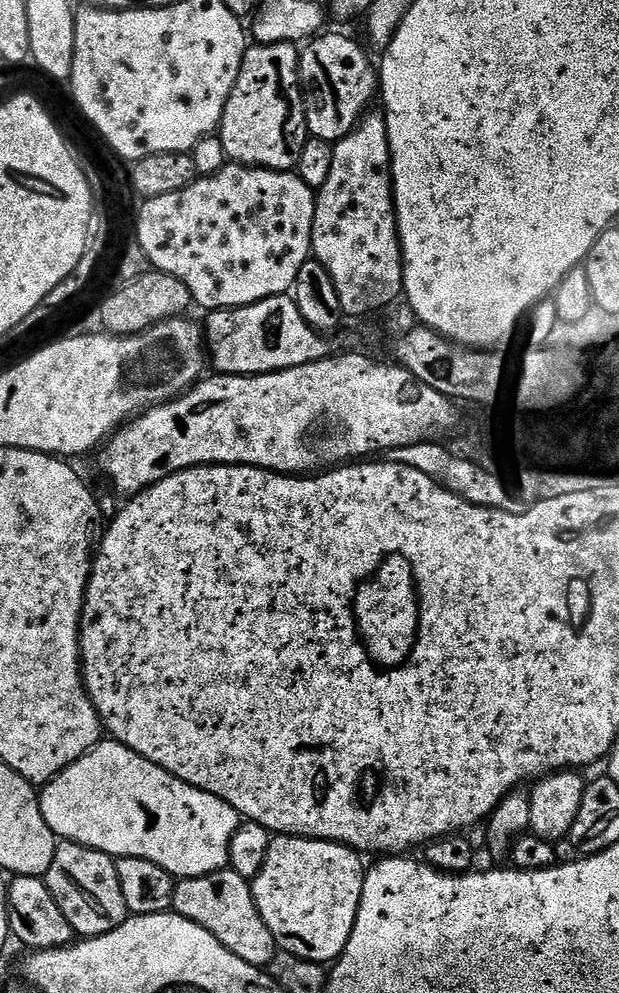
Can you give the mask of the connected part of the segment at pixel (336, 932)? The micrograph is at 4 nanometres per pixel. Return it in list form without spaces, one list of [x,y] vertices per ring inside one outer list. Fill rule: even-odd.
[[[273,835],[270,842],[270,850],[266,850],[266,862],[255,880],[251,881],[251,886],[252,897],[258,906],[258,914],[262,914],[262,922],[266,922],[270,934],[274,934],[279,951],[289,952],[298,958],[306,958],[310,962],[318,962],[325,966],[331,965],[340,959],[341,954],[346,950],[346,942],[350,942],[350,934],[354,930],[354,922],[356,921],[358,906],[362,898],[362,886],[364,885],[364,874],[366,871],[364,860],[365,857],[361,853],[357,852],[355,848],[348,847],[347,844],[330,842],[329,840],[315,840],[314,838],[306,838],[305,836]]]

